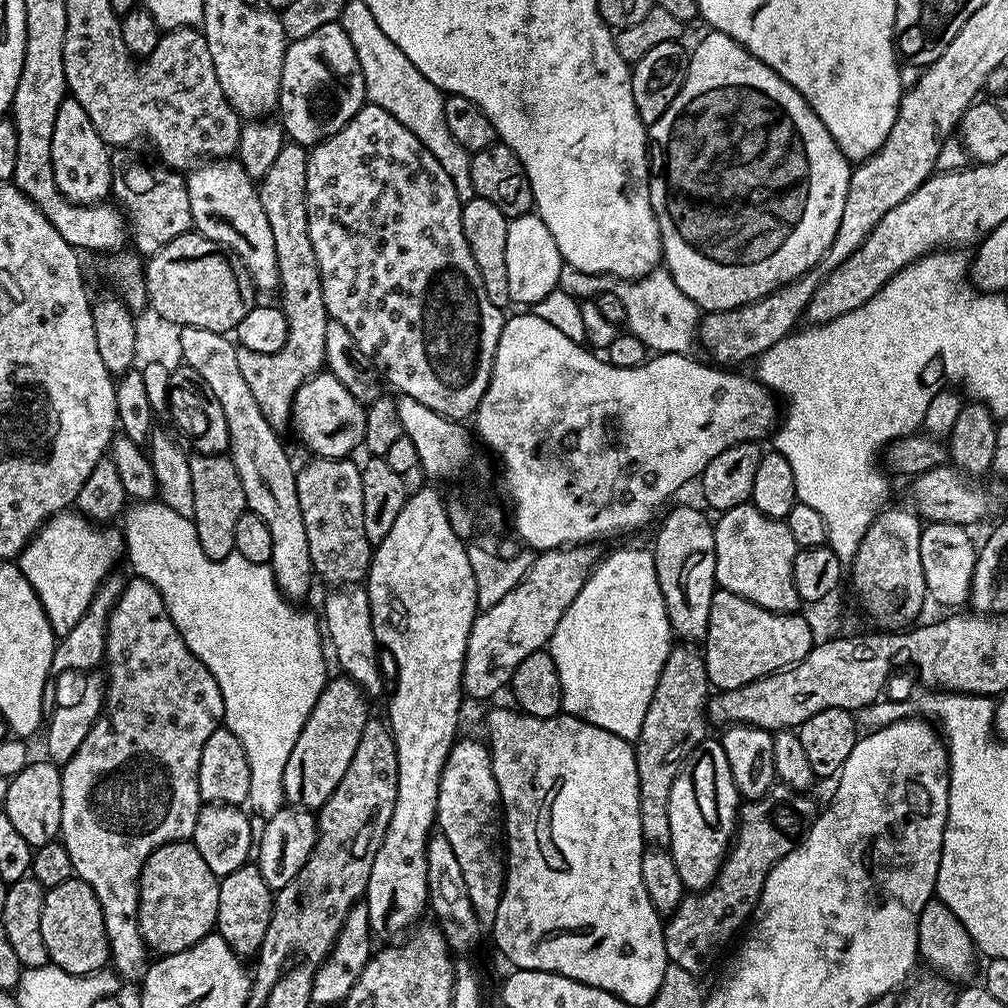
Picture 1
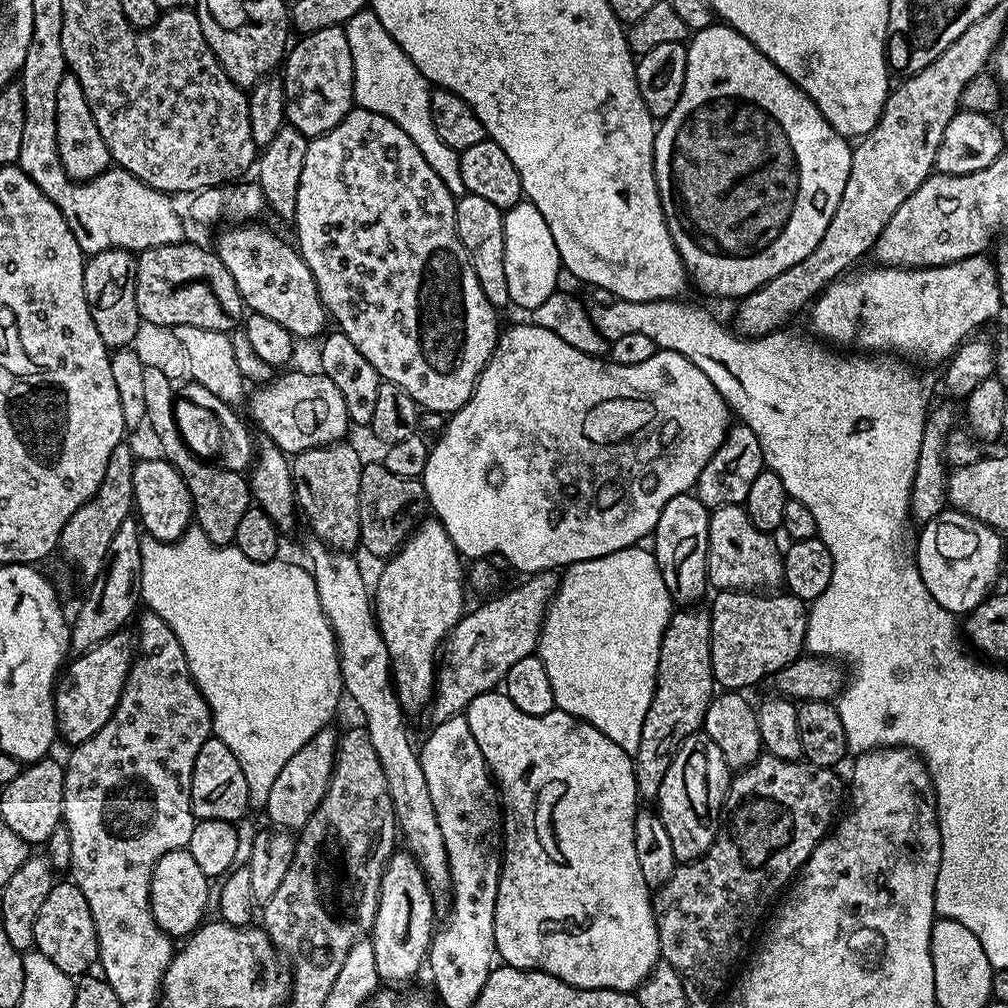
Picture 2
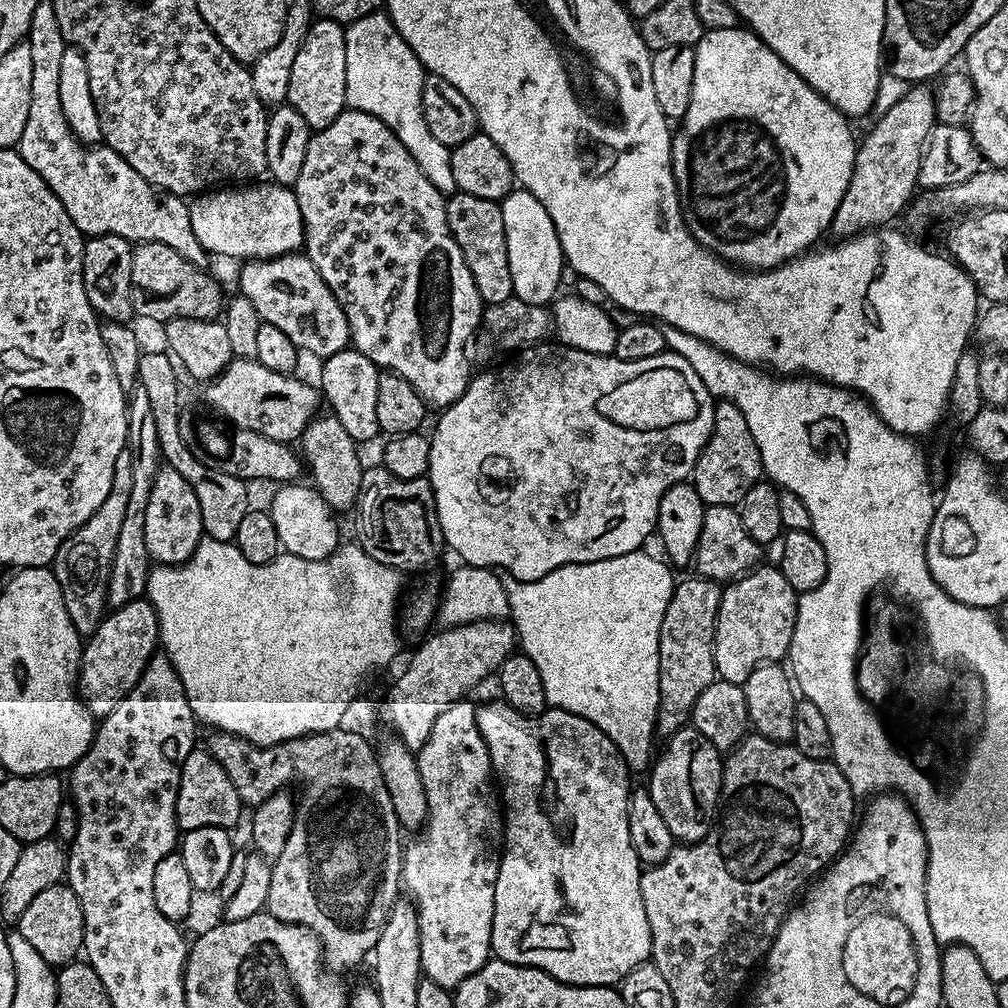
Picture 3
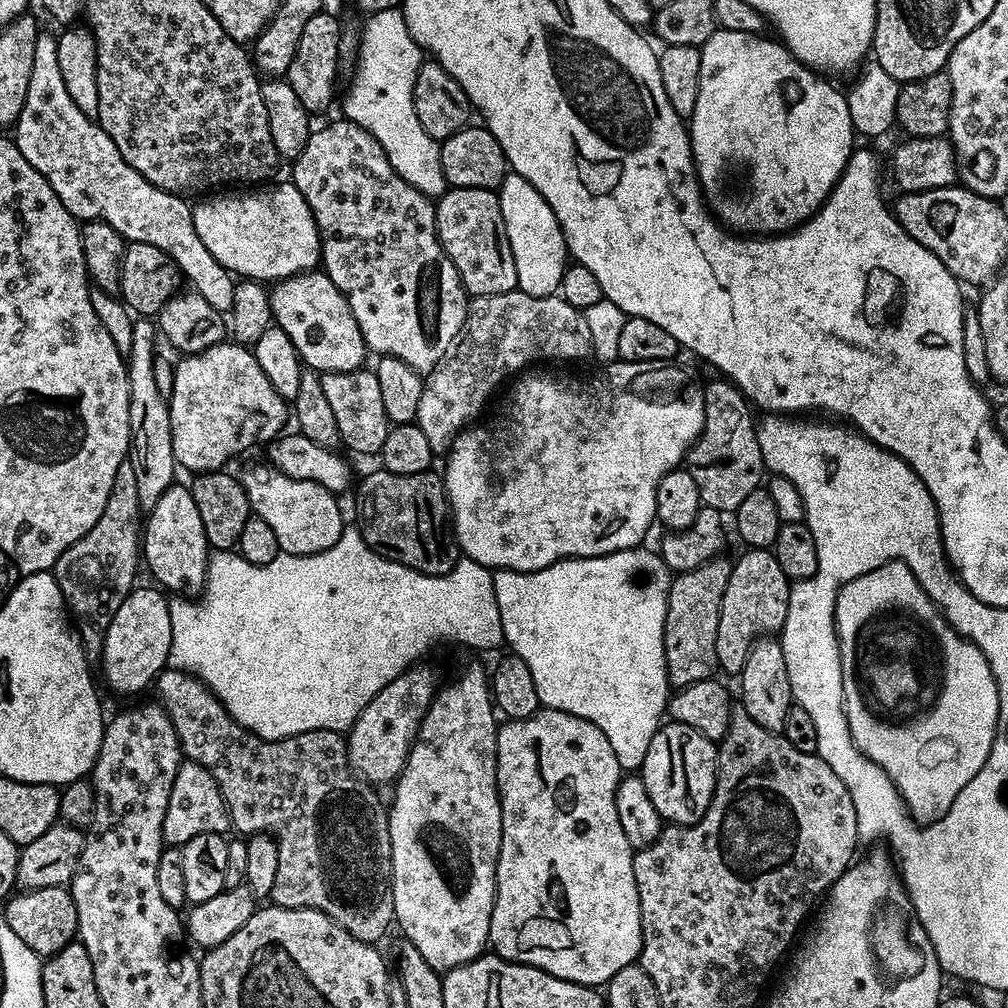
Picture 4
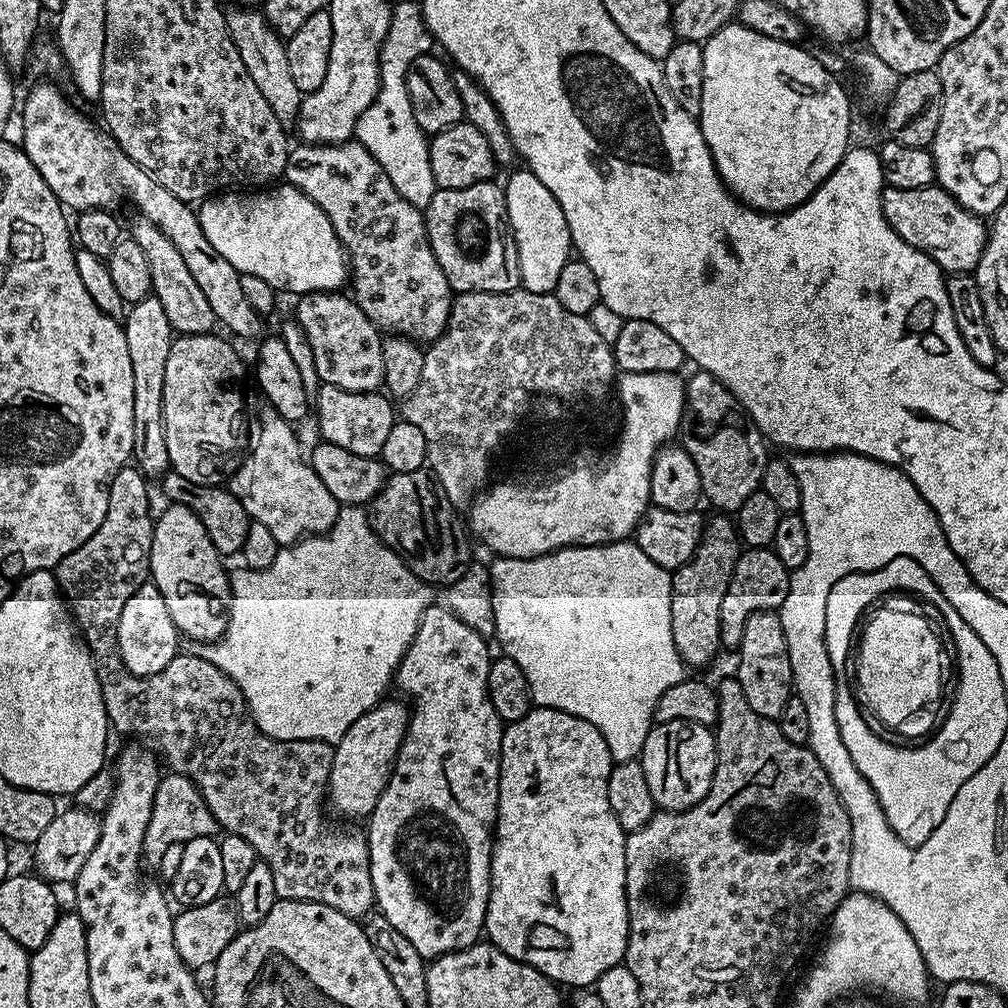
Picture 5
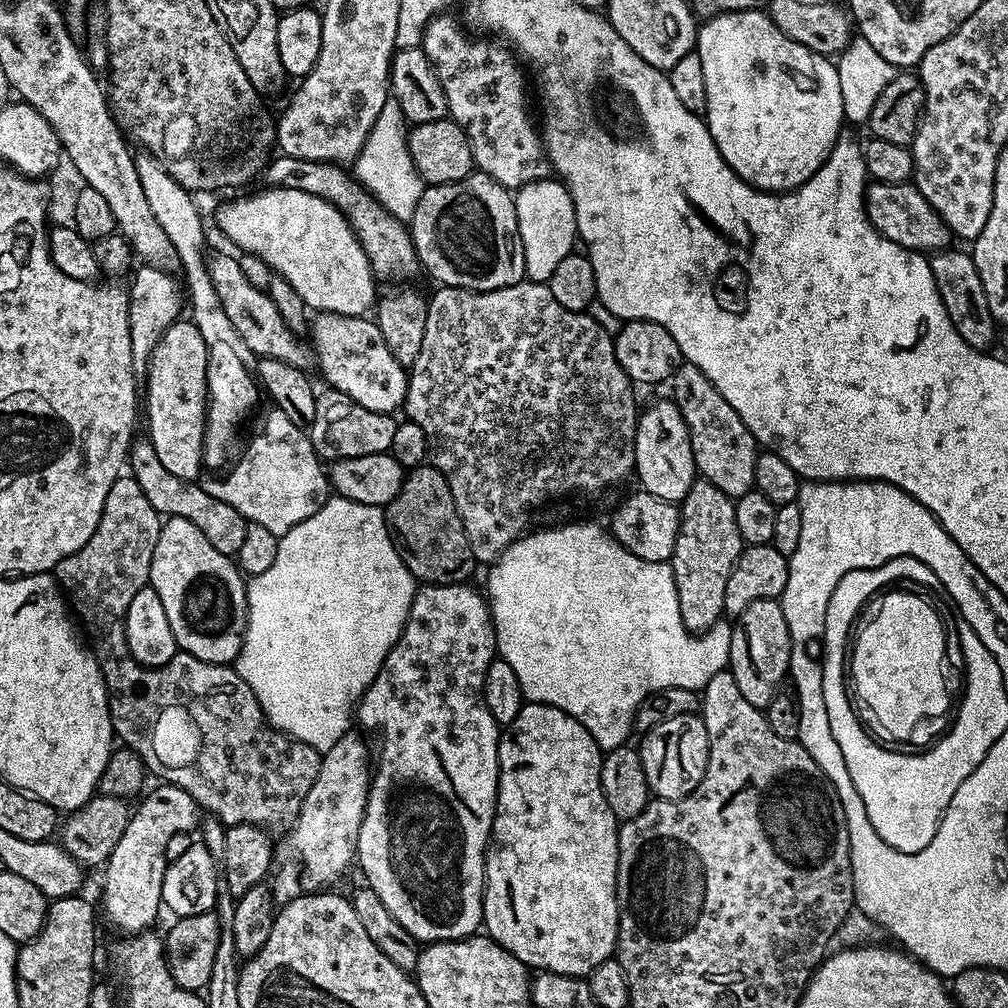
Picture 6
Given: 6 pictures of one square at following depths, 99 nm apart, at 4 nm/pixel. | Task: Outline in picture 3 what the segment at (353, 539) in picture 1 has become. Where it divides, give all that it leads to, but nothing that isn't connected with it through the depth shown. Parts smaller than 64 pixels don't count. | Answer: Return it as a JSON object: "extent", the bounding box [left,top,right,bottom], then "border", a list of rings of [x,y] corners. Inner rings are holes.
{"extent":[298,414,365,513],"border":[[[331,414],[313,416],[298,441],[303,467],[312,475],[311,487],[337,513],[346,511],[351,504],[353,507],[360,498],[360,483],[365,465],[360,464],[360,452],[356,448],[359,448],[357,441],[346,434],[342,422],[338,422],[338,418]]]}

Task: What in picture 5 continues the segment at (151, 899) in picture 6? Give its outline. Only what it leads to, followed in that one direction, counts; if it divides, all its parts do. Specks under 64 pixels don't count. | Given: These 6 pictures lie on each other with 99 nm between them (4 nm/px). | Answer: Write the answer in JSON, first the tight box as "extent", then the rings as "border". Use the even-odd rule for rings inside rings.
{"extent":[144,774,218,866],"border":[[[179,774],[161,775],[158,794],[154,796],[154,810],[150,814],[150,826],[146,826],[144,860],[152,863],[152,866],[159,865],[162,854],[166,854],[166,846],[183,844],[185,840],[203,836],[215,837],[217,832],[218,825],[214,814],[206,806],[194,781]]]}

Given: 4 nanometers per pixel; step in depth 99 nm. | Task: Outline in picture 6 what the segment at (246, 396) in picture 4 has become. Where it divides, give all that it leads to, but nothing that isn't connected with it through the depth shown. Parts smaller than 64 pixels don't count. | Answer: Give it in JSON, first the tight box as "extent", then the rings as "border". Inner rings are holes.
{"extent":[148,319,208,479],"border":[[[191,319],[175,320],[158,342],[148,363],[148,432],[158,462],[177,478],[201,479],[204,464],[204,428],[208,402],[207,358],[208,344],[203,340],[198,326]]]}

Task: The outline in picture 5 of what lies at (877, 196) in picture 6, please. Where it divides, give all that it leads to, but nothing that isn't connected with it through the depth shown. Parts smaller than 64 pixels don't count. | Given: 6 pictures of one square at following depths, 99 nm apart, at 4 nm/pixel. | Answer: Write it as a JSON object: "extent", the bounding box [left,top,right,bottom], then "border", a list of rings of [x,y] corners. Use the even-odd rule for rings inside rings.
{"extent":[882,186,988,273],"border":[[[939,186],[902,190],[901,188],[885,187],[882,194],[882,214],[891,228],[897,232],[910,246],[922,250],[945,273],[975,273],[978,262],[982,258],[982,250],[988,244],[988,228],[985,221],[968,212],[954,199],[948,191]]]}

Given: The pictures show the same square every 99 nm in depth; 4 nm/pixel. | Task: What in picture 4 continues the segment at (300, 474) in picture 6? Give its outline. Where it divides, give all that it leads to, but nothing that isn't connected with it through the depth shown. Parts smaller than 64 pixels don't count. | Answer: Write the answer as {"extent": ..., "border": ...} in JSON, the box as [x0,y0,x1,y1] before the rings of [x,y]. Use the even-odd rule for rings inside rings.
{"extent":[238,464,346,556],"border":[[[256,464],[239,473],[238,479],[244,488],[249,509],[262,518],[262,522],[270,525],[270,530],[274,530],[281,553],[309,556],[334,546],[346,527],[340,504],[336,501],[339,499],[314,482],[295,481],[273,466],[264,464]]]}

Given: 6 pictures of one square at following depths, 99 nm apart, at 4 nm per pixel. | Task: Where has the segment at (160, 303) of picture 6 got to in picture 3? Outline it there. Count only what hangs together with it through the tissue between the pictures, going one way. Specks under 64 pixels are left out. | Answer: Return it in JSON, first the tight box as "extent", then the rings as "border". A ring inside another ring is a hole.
{"extent":[108,387,162,608],"border":[[[135,387],[128,401],[128,442],[130,454],[130,502],[126,502],[126,515],[118,530],[118,542],[114,546],[114,562],[110,566],[108,579],[108,603],[112,608],[121,608],[131,600],[141,599],[148,587],[150,557],[146,550],[146,502],[150,502],[150,486],[154,486],[154,474],[162,466],[158,426],[154,422],[154,410],[150,408],[150,397],[142,387]]]}

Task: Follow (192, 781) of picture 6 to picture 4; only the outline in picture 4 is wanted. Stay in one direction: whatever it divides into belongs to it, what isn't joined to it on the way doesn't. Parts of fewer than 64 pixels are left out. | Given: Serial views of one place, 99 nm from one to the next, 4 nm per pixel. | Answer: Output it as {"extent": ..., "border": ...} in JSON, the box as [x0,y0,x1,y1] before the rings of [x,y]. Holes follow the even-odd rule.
{"extent":[54,462,393,944],"border":[[[125,462],[118,466],[118,474],[114,474],[114,486],[110,486],[110,498],[106,498],[102,518],[98,518],[87,534],[61,554],[54,569],[64,603],[89,661],[99,661],[106,630],[114,614],[118,614],[118,606],[122,606],[125,596],[137,583],[136,567],[141,567],[141,564],[142,509],[138,502],[134,469]],[[169,667],[160,673],[154,681],[154,689],[160,697],[159,703],[168,712],[172,720],[174,730],[180,739],[181,753],[187,759],[195,760],[196,763],[212,775],[214,782],[228,811],[228,818],[233,829],[237,828],[240,834],[271,834],[278,848],[278,875],[274,878],[274,890],[270,897],[272,904],[283,908],[313,908],[322,914],[326,914],[342,930],[346,930],[354,938],[361,940],[363,944],[372,944],[388,928],[388,923],[393,923],[392,894],[390,891],[390,836],[388,834],[388,813],[385,801],[376,797],[377,789],[373,785],[363,781],[352,770],[348,762],[348,746],[345,737],[338,732],[330,730],[310,730],[297,736],[288,736],[284,740],[263,740],[261,736],[255,736],[250,730],[241,726],[235,718],[222,706],[220,699],[208,689],[208,685],[202,683],[194,676],[186,672],[180,672],[177,668]]]}

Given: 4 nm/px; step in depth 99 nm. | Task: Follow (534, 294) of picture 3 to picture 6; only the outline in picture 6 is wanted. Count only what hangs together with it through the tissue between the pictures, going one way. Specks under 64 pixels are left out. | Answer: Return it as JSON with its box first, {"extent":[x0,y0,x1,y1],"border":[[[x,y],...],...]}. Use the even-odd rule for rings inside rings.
{"extent":[515,179,578,282],"border":[[[559,179],[535,180],[515,189],[518,234],[522,238],[524,274],[529,281],[547,282],[562,260],[574,252],[578,244],[574,202],[568,187]]]}

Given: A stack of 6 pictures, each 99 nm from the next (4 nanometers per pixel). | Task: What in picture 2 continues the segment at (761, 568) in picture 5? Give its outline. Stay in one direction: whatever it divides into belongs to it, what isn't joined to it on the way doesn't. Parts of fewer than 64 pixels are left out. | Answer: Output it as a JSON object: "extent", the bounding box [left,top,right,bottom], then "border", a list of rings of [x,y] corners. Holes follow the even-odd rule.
{"extent":[710,590,809,690],"border":[[[720,590],[715,593],[716,597],[712,600],[710,615],[712,618],[712,679],[721,689],[724,690],[748,690],[751,684],[756,684],[759,680],[771,677],[773,674],[780,672],[788,664],[793,664],[795,660],[801,659],[805,651],[804,639],[806,638],[806,626],[808,625],[809,605],[805,601],[799,600],[798,597],[791,594],[784,596],[764,596],[768,594],[757,594],[756,592],[737,592],[735,590]]]}

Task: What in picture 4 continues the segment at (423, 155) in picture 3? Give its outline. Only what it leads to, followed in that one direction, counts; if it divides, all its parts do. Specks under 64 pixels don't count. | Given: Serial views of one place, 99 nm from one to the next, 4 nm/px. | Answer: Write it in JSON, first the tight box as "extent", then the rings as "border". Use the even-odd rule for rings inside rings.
{"extent":[343,8,449,198],"border":[[[400,8],[378,10],[367,17],[364,29],[360,28],[359,47],[356,49],[354,64],[356,73],[352,85],[344,96],[343,119],[362,126],[376,139],[386,154],[390,166],[414,190],[423,196],[439,198],[449,189],[442,174],[440,144],[418,122],[418,110],[414,110],[414,78],[418,78],[420,65],[425,53],[414,42],[406,26],[406,18]]]}

